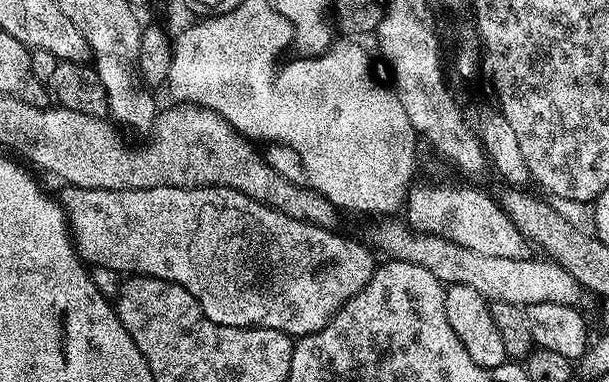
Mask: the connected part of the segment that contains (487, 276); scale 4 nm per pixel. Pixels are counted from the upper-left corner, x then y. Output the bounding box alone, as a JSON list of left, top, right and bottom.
[374,219,573,307]

